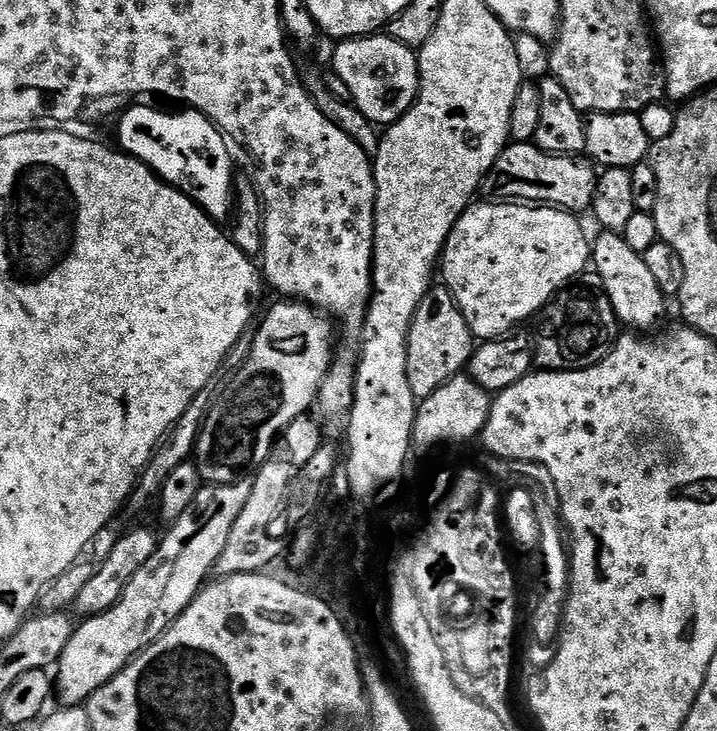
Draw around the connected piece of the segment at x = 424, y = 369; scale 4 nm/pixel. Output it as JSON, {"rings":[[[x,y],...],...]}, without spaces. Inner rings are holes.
{"rings":[[[433,286],[422,298],[418,310],[414,310],[414,318],[410,322],[408,349],[406,350],[406,378],[410,378],[410,390],[414,390],[417,401],[422,401],[434,390],[438,390],[455,376],[461,375],[467,369],[468,362],[474,351],[474,337],[470,326],[466,326],[466,318],[452,297],[452,291],[443,286]]]}

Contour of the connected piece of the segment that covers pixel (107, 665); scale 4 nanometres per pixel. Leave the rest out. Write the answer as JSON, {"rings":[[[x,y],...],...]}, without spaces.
{"rings":[[[248,482],[201,487],[198,498],[186,509],[186,514],[182,514],[182,518],[178,518],[169,527],[172,529],[157,543],[154,558],[150,558],[150,562],[146,562],[146,566],[142,566],[142,570],[138,570],[138,574],[130,578],[122,598],[118,598],[115,606],[97,616],[81,619],[75,625],[70,642],[66,642],[66,650],[62,650],[54,672],[54,688],[63,707],[87,705],[88,699],[99,688],[113,680],[135,656],[145,652],[192,605],[200,589],[205,587],[209,579],[207,576],[213,575],[218,558],[222,558],[222,550],[226,550],[226,541],[230,539],[230,530],[234,530],[238,514],[242,514],[243,508],[246,507],[251,489],[252,485]]]}

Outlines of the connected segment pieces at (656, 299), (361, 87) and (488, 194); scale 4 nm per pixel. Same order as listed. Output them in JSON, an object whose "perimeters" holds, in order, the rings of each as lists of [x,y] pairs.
{"perimeters":[[[[601,231],[599,235],[591,245],[590,260],[594,268],[596,264],[596,272],[604,283],[603,295],[612,304],[617,321],[623,327],[625,324],[628,330],[648,330],[644,328],[654,327],[664,312],[666,298],[662,290],[658,290],[658,282],[654,282],[643,255],[630,250],[621,233]]],[[[387,34],[361,36],[355,40],[341,40],[335,45],[331,71],[346,82],[352,95],[351,103],[372,124],[395,124],[412,108],[420,95],[420,65],[413,49],[394,42]]],[[[532,142],[509,143],[480,184],[479,195],[488,202],[527,202],[533,206],[562,208],[573,214],[587,213],[592,206],[598,172],[591,163],[581,160],[544,152]]]]}

